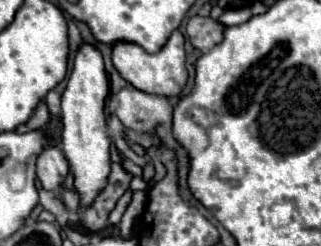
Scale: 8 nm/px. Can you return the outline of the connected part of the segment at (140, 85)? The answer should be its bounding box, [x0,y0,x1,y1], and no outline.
[112,30,186,96]

